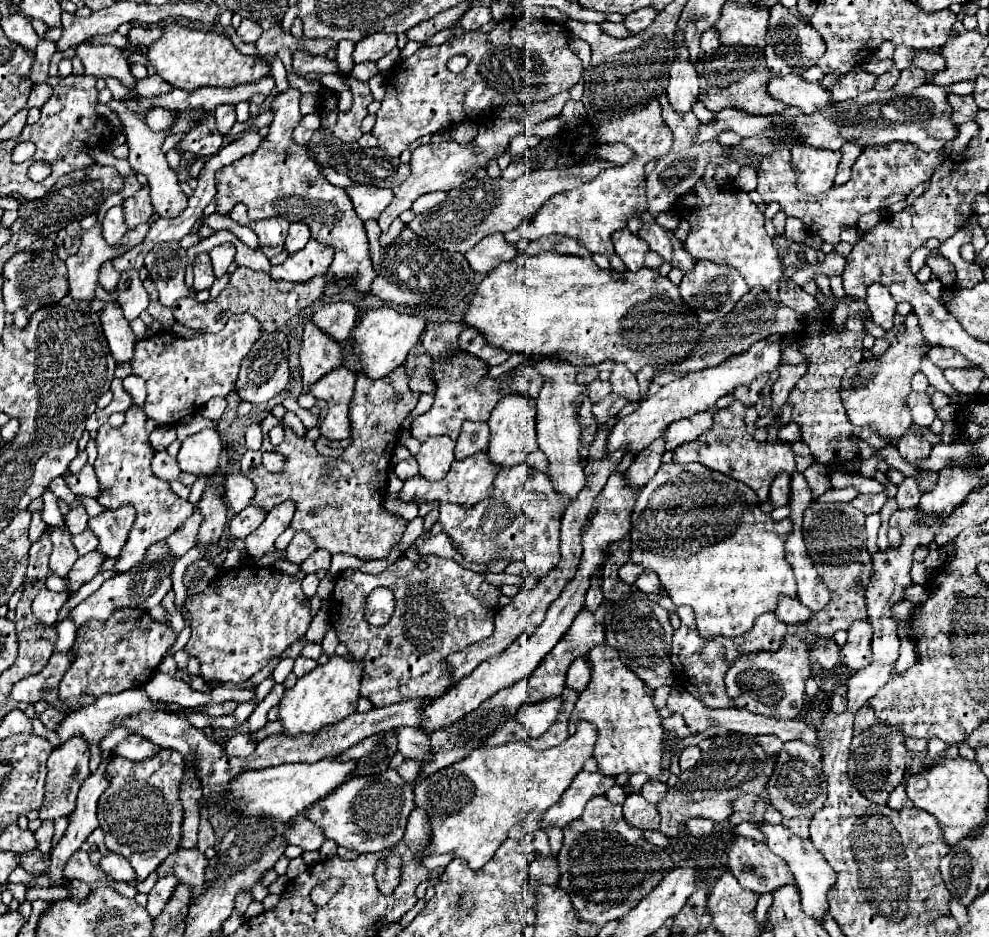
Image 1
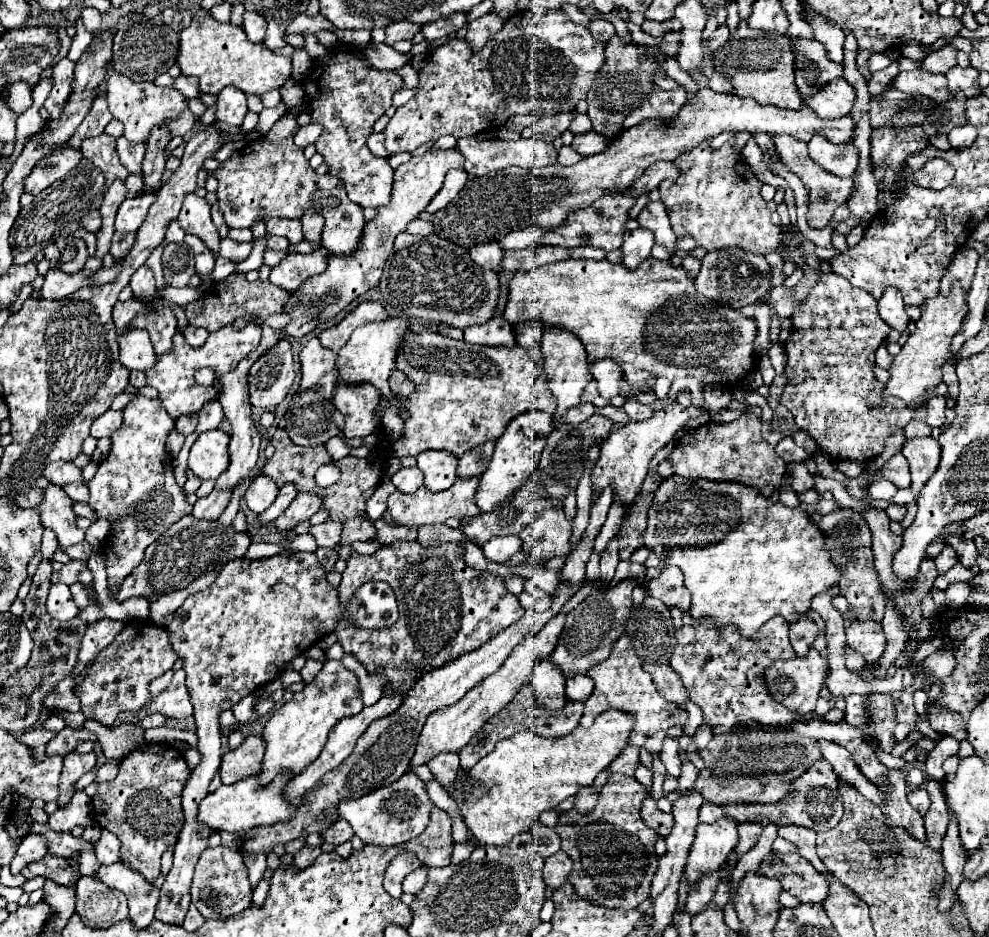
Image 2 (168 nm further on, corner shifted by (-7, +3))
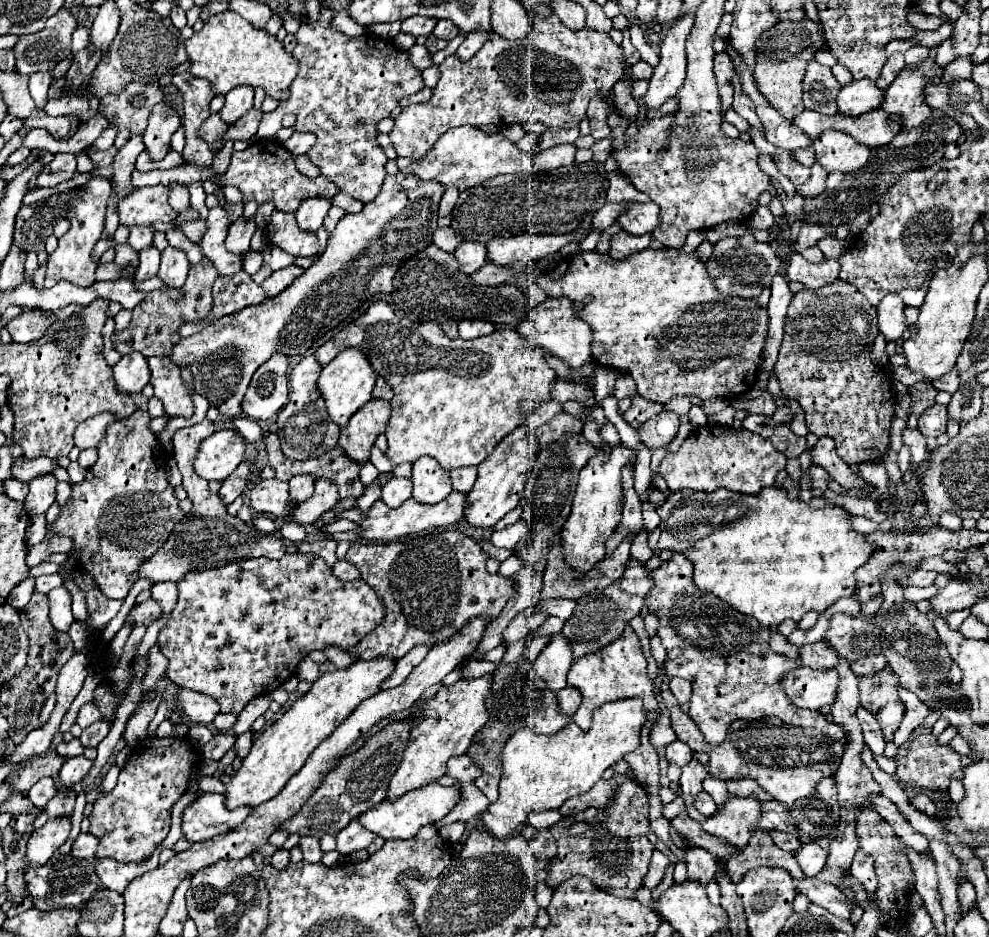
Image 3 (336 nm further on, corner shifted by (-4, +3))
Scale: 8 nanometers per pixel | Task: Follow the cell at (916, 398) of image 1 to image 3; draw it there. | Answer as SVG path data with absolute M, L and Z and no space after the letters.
M933 405L919 417L919 431L925 437L939 437L947 429L947 407Z

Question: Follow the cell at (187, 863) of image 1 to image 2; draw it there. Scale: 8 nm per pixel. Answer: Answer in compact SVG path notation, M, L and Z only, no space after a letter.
M224 845L216 849L204 849L196 863L190 894L191 902L204 915L204 919L226 919L248 909L252 903L252 887L248 883L248 871L240 851Z

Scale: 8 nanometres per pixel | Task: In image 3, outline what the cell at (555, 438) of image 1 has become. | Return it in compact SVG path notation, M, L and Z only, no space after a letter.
M563 295L561 297L547 297L543 303L537 305L535 313L529 315L529 319L519 327L519 331L523 333L523 337L539 343L539 347L551 351L555 357L567 361L571 365L571 369L579 369L585 361L589 361L589 357L591 357L591 341L593 341L591 327L587 327L587 323L577 315L577 311L581 311L585 307L583 303L587 303L587 299L581 301L581 303L575 303L575 301L571 301L569 297L563 297Z

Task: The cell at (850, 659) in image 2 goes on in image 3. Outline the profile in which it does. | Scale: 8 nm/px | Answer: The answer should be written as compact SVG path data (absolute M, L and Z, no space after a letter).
M875 655L875 657L865 657L865 659L857 659L855 663L851 663L851 669L857 673L857 675L871 675L871 673L877 673L881 669L885 669L887 665L887 659L883 655Z

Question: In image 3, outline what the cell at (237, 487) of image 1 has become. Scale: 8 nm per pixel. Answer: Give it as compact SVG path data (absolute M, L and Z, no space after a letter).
M263 479L251 491L251 507L257 513L267 513L273 517L289 517L297 503L289 497L289 485L279 479Z

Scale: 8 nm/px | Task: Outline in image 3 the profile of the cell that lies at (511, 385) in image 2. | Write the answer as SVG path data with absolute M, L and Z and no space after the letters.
M375 301L357 321L321 345L315 359L325 367L347 347L361 349L371 361L373 371L379 373L395 393L391 399L391 421L385 437L389 441L387 457L397 465L413 463L423 455L433 457L445 471L465 465L479 465L487 459L487 455L491 455L505 435L523 423L523 415L519 415L517 405L523 399L549 401L549 389L555 381L555 371L547 367L541 349L533 349L529 339L525 339L517 329L499 327L491 335L473 341L449 339L441 331L439 323L401 321L387 301Z

